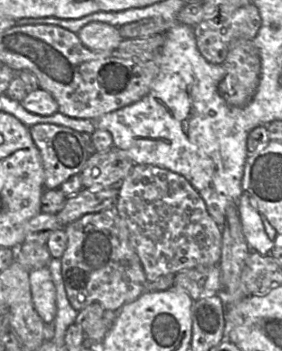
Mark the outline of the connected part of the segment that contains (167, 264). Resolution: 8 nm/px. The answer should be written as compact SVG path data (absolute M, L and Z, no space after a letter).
M134 164L118 185L115 208L124 221L131 247L139 256L147 281L198 266L218 265L222 249L222 228L207 211L205 201L182 175L154 165Z

